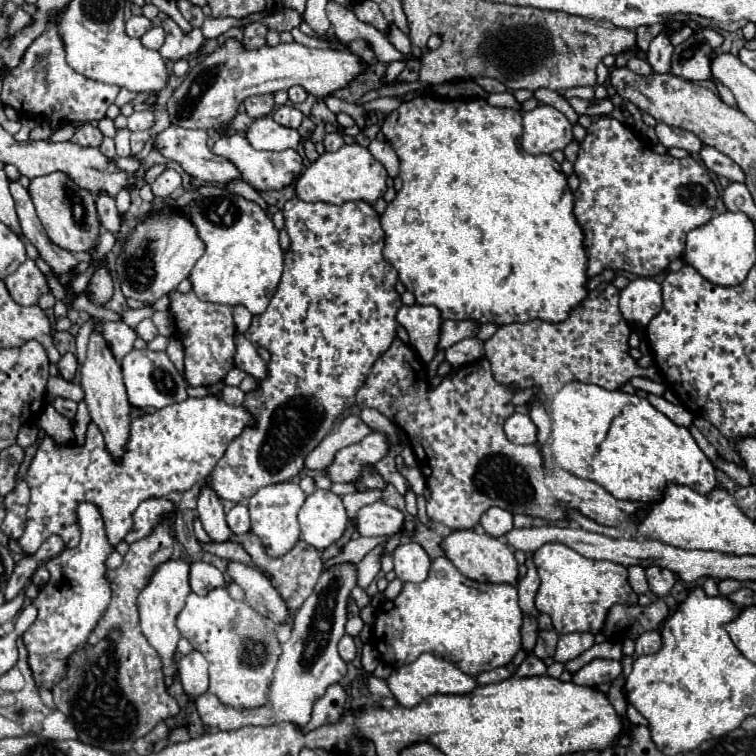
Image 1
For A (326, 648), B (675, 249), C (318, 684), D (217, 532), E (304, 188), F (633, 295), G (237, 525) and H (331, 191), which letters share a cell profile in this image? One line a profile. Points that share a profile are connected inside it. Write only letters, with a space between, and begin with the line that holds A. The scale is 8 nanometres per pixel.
A C
B
D
E H
F
G

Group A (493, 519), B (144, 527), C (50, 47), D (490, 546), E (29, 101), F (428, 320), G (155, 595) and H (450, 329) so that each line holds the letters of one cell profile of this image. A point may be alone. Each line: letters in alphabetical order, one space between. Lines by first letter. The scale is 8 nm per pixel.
A
B
C E
D
F
G
H

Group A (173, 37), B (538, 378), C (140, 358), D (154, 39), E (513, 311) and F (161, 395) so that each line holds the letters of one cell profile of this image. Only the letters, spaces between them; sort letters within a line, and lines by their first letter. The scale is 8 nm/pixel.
A
B
C F
D
E

